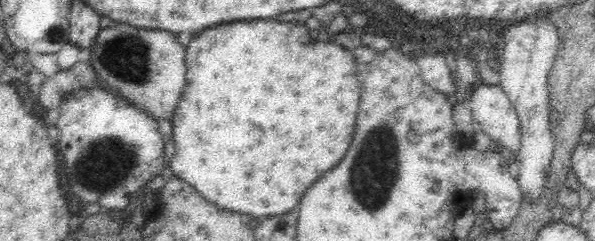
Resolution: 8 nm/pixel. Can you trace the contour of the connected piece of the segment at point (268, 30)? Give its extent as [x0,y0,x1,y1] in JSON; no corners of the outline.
[168,20,359,218]

